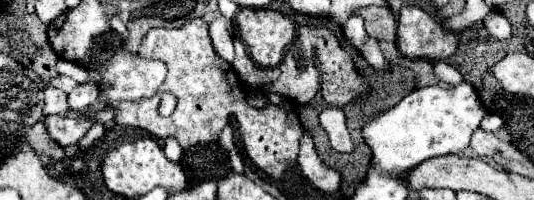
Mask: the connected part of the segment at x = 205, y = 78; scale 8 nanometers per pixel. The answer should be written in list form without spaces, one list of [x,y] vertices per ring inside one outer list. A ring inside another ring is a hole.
[[[193,19],[187,23],[187,27],[181,29],[151,29],[139,45],[139,55],[145,59],[163,61],[169,71],[161,91],[155,93],[151,99],[115,103],[113,109],[117,111],[117,123],[129,127],[143,127],[145,131],[161,139],[173,135],[183,149],[189,149],[195,143],[215,141],[219,129],[223,129],[225,123],[233,123],[237,125],[243,147],[251,161],[269,177],[279,179],[287,165],[295,163],[303,127],[287,127],[285,111],[277,109],[271,103],[263,109],[253,109],[245,103],[245,93],[227,73],[231,71],[231,65],[227,65],[215,53],[207,23],[203,19]],[[165,91],[177,95],[177,107],[171,117],[159,115],[159,101],[161,93]]]

